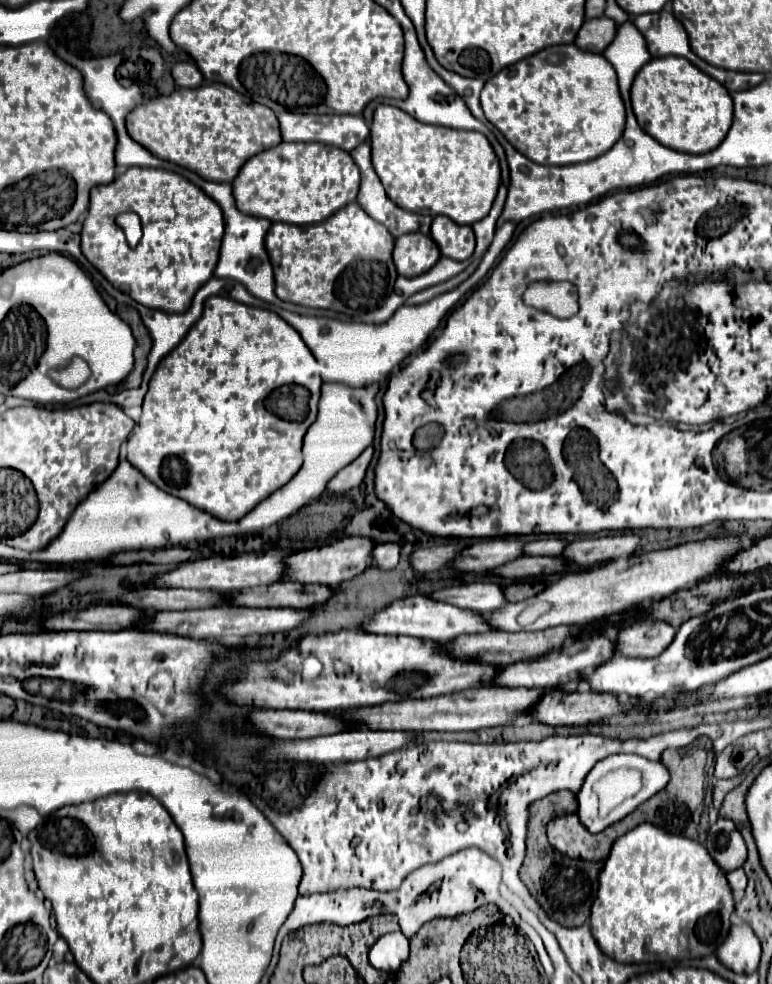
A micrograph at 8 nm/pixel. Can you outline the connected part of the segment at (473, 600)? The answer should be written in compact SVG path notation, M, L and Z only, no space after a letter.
M472 582L472 584L448 586L448 588L436 590L432 598L444 600L448 604L456 604L458 608L480 612L482 616L492 614L494 610L506 604L504 588L496 582Z

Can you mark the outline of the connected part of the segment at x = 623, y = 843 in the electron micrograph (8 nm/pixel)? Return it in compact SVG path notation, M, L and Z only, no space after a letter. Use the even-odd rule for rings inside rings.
M640 824L640 826L632 828L630 832L626 832L624 836L620 836L614 842L614 846L612 846L608 858L606 858L604 868L598 874L598 896L596 896L596 900L592 902L592 908L590 908L590 928L592 928L592 936L594 936L596 944L600 946L600 950L612 960L618 960L622 964L670 962L670 960L686 960L686 958L700 958L700 956L714 954L718 942L722 942L728 936L730 914L732 912L734 912L734 900L732 900L732 892L730 892L728 880L726 880L724 872L720 870L720 866L712 860L712 856L708 856L704 846L700 846L698 842L688 840L688 838L666 834L664 830L660 830L660 828L652 826L652 824Z

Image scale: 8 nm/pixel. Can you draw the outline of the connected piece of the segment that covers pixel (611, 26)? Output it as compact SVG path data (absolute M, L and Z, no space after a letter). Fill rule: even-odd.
M600 16L584 20L574 44L582 50L602 54L604 48L614 40L614 36L616 36L616 22L608 16Z

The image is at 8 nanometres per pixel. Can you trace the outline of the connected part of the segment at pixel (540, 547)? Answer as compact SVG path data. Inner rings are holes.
M542 538L542 540L530 540L526 544L526 556L556 556L566 548L566 540L562 538Z

